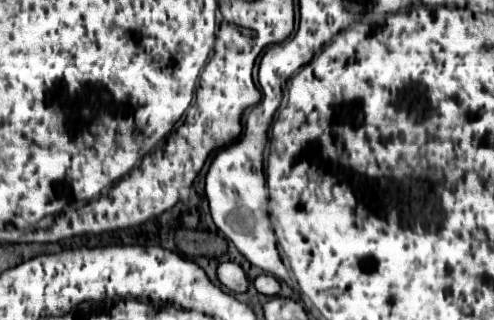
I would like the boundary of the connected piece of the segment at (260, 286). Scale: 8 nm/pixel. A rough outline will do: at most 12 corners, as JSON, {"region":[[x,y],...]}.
{"region":[[260,274],[254,278],[254,288],[260,294],[276,296],[280,282],[274,276]]}

